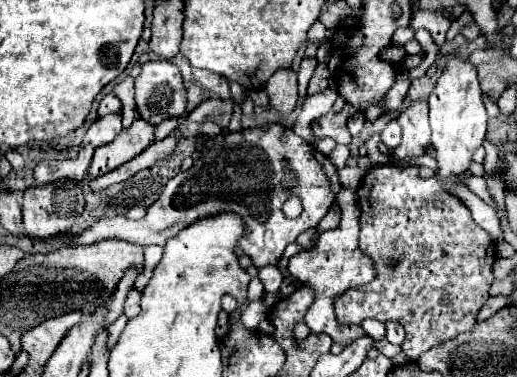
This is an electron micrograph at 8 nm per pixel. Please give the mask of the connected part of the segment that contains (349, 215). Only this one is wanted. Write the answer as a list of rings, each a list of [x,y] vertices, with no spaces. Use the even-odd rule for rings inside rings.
[[[343,189],[339,193],[337,201],[339,201],[341,211],[343,211],[339,229],[323,233],[319,237],[317,247],[293,255],[289,259],[289,273],[297,275],[297,279],[309,283],[315,291],[313,305],[309,307],[309,313],[305,315],[305,323],[311,332],[326,333],[331,339],[337,339],[337,343],[347,347],[355,339],[363,337],[365,331],[363,331],[361,325],[339,325],[339,321],[335,319],[333,303],[347,289],[373,281],[375,269],[373,269],[373,261],[369,261],[369,257],[359,249],[359,241],[357,241],[359,239],[359,215],[361,215],[361,209],[359,209],[359,203],[357,203],[357,193],[351,191],[351,189]]]

